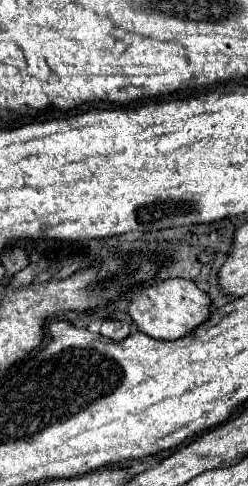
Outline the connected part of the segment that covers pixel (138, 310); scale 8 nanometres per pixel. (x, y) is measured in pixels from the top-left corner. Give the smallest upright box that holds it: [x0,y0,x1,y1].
[127,279,211,341]

